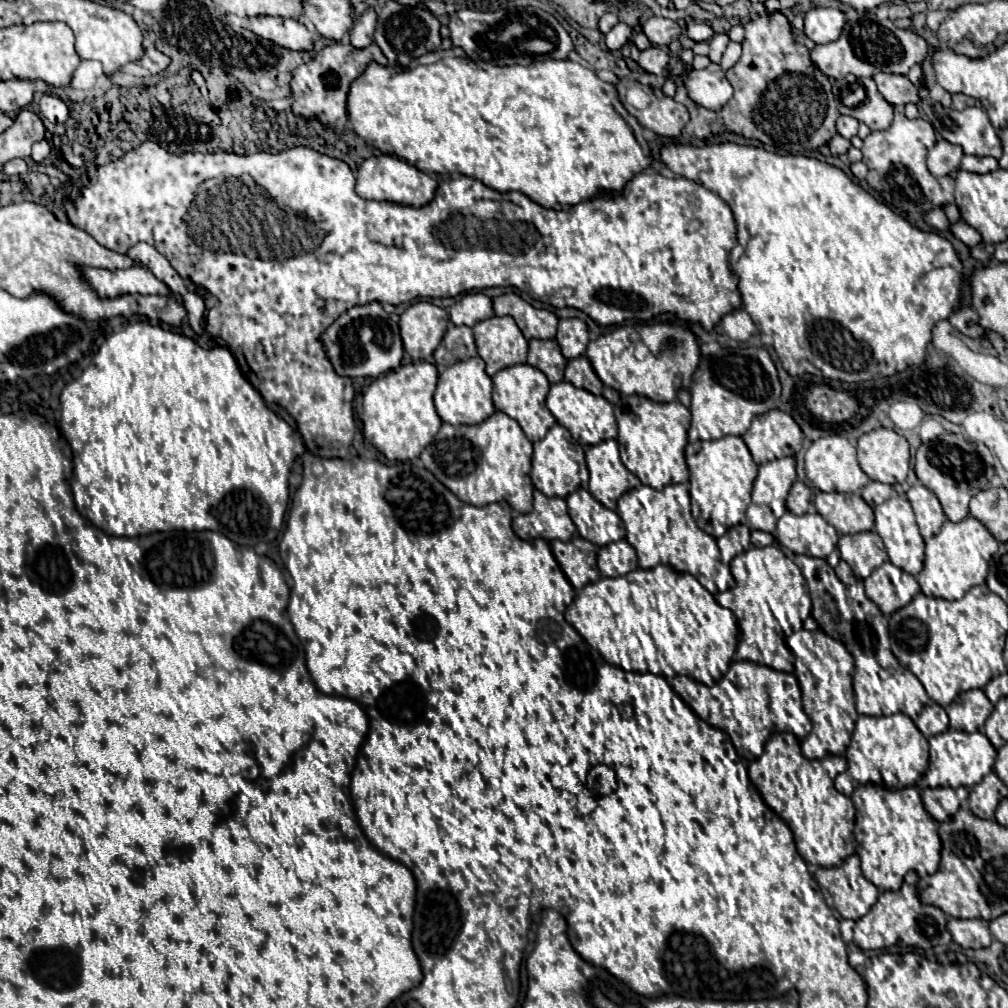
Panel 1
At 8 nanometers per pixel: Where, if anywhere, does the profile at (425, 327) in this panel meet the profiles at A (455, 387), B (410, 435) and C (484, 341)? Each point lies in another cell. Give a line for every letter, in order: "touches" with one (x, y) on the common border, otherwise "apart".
A: apart
B: touches (421, 360)
C: apart

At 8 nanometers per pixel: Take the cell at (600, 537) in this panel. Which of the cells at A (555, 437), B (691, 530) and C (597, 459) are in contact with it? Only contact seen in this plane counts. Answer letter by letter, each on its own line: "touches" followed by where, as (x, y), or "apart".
A: touches (575, 490)
B: touches (622, 523)
C: touches (599, 501)

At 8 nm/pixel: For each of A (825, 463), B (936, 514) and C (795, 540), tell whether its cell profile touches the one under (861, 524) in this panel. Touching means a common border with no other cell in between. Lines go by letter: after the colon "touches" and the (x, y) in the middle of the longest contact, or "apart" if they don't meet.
A: touches (837, 491)
B: apart
C: touches (827, 521)

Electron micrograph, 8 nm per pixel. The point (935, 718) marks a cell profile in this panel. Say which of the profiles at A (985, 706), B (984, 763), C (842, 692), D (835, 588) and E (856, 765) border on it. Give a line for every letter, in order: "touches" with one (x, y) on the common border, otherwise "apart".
A: touches (948, 717)
B: touches (939, 733)
C: apart
D: touches (922, 709)
E: touches (920, 731)

